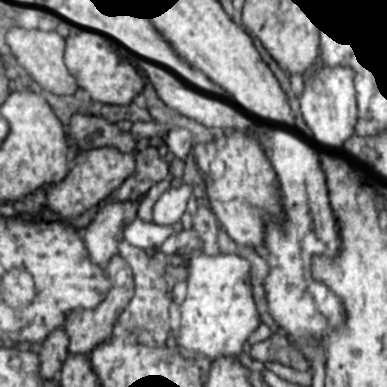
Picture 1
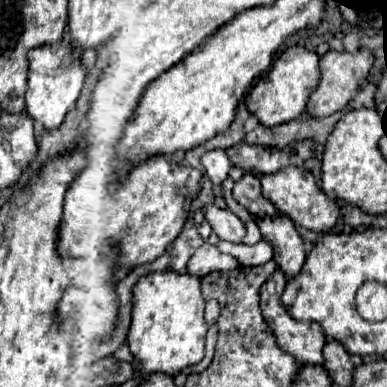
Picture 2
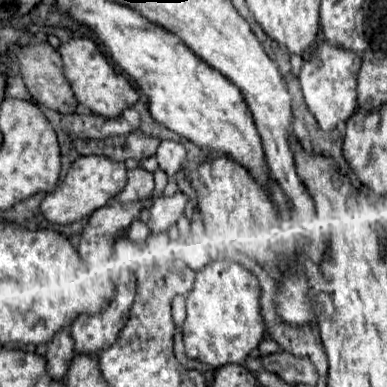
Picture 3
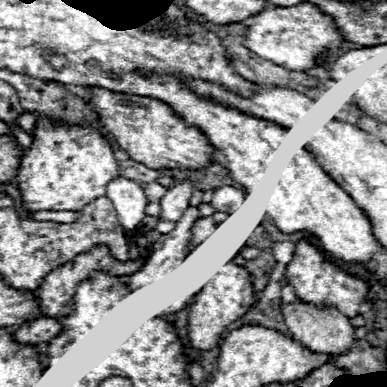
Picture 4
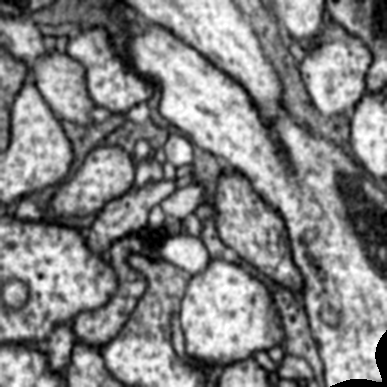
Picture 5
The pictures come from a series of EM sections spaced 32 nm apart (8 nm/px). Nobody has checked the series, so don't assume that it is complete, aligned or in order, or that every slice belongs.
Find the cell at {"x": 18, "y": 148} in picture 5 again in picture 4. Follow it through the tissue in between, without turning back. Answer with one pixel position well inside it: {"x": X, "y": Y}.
{"x": 251, "y": 355}

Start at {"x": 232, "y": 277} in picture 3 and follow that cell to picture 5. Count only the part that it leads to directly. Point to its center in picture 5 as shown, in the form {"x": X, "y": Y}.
{"x": 227, "y": 314}

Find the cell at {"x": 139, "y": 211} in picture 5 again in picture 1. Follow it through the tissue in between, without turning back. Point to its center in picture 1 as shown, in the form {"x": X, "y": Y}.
{"x": 103, "y": 236}

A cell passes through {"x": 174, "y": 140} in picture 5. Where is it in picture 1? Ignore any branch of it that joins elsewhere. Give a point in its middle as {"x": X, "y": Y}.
{"x": 179, "y": 141}

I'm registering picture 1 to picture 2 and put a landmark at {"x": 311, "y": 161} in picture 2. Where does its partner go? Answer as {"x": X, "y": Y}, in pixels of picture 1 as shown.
{"x": 79, "y": 141}

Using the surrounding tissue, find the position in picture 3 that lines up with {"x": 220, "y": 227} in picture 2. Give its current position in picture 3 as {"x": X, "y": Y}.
{"x": 168, "y": 218}

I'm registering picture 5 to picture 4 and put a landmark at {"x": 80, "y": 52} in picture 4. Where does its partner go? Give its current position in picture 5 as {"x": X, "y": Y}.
{"x": 334, "y": 289}

